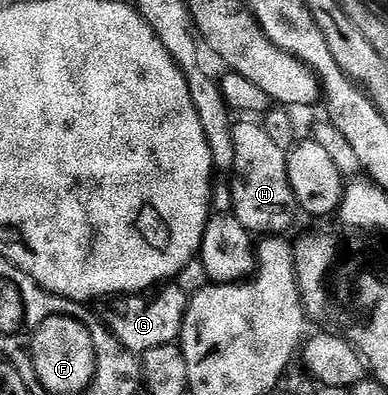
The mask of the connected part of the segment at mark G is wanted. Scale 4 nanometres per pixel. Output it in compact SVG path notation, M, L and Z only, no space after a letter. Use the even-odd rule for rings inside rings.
M168 284L151 296L120 296L111 303L106 325L127 350L143 356L148 350L171 346L184 331L184 317L188 312L189 295L179 285ZM160 293L161 294L156 294ZM156 294L156 295L155 295ZM152 297L153 298L148 298Z

